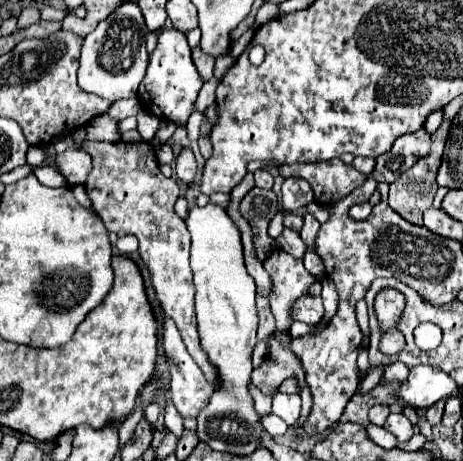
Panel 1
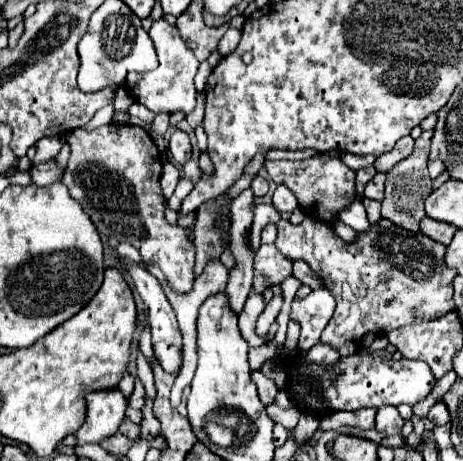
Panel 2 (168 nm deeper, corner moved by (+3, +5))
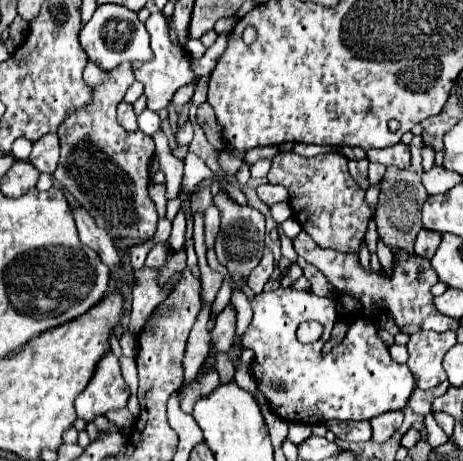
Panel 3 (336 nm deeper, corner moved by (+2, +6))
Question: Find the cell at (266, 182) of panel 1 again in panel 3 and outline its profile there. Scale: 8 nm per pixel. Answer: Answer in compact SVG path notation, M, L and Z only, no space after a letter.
M266 182L266 184L258 186L258 198L266 206L272 206L272 204L278 204L278 202L286 202L288 200L288 192L282 186L274 186L274 184Z

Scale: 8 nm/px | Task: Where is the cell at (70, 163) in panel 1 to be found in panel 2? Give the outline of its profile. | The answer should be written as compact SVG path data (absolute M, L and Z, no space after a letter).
M49 159L49 161L43 161L39 165L31 165L31 175L33 175L33 183L35 185L51 185L51 183L57 183L61 181L65 173L65 167L57 165L55 159Z

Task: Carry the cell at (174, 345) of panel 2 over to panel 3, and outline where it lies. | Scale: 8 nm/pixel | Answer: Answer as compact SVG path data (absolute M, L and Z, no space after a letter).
M72 202L70 204L70 210L74 214L74 222L76 222L76 228L78 228L78 234L80 234L82 244L86 244L92 250L96 250L98 256L102 258L102 262L108 264L110 268L120 266L120 252L114 246L110 234L96 224L96 220L88 214L86 208L74 206L74 202Z

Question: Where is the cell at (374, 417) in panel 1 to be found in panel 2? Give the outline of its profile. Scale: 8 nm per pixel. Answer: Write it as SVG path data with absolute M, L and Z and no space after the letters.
M375 407L369 409L359 409L359 411L337 411L325 419L321 419L321 429L337 429L343 425L357 425L361 429L371 429L375 427Z

